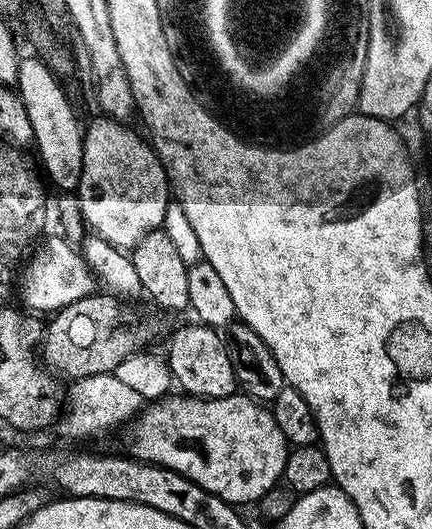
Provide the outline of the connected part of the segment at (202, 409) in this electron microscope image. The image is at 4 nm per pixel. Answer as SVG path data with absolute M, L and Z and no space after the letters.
M241 393L219 399L174 394L147 402L129 421L125 428L129 458L172 469L235 505L257 504L264 493L279 486L288 444L269 406Z

